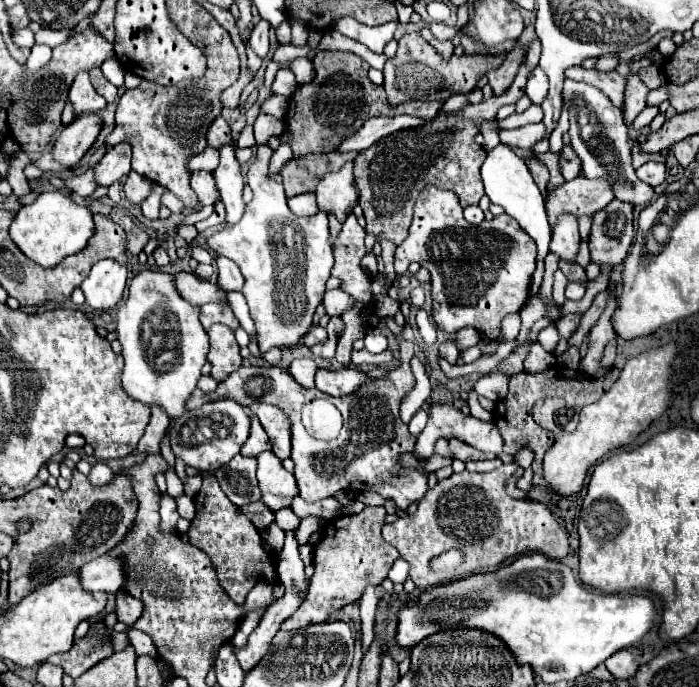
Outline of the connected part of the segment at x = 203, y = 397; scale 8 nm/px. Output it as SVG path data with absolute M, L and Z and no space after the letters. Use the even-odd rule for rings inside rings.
M402 341L399 352L400 366L396 370L390 370L376 380L368 380L368 384L362 384L356 392L352 392L352 396L332 398L318 388L308 390L280 366L242 366L220 382L210 394L204 394L200 388L196 388L196 392L188 398L188 410L200 408L204 402L224 398L232 398L242 406L250 406L256 400L274 404L290 418L290 458L294 460L294 476L304 500L316 502L334 496L338 490L352 490L355 493L372 491L392 498L396 506L406 510L412 502L424 498L428 490L428 476L422 468L400 464L400 456L414 454L416 444L416 438L408 432L408 426L398 414L402 396L414 388L414 374L410 370L414 344ZM318 450L324 450L320 460Z

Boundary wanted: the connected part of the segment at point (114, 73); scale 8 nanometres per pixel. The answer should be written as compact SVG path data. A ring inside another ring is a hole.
M108 58L104 64L102 64L102 72L104 72L104 76L114 84L114 86L124 86L124 68L122 68L122 64L116 60L116 58Z

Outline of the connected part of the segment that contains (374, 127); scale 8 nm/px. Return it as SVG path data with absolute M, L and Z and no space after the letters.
M392 116L392 118L368 118L366 124L356 132L356 136L352 136L350 140L340 144L340 152L348 152L348 150L364 150L370 148L374 142L378 142L380 138L392 134L392 132L400 132L404 128L420 128L424 124L430 124L432 120L424 120L424 118L416 118L416 116Z

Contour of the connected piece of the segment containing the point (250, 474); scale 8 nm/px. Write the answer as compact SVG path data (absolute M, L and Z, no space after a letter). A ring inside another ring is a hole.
M236 456L230 464L216 470L216 480L232 504L246 506L260 500L260 488L256 480L256 458Z

